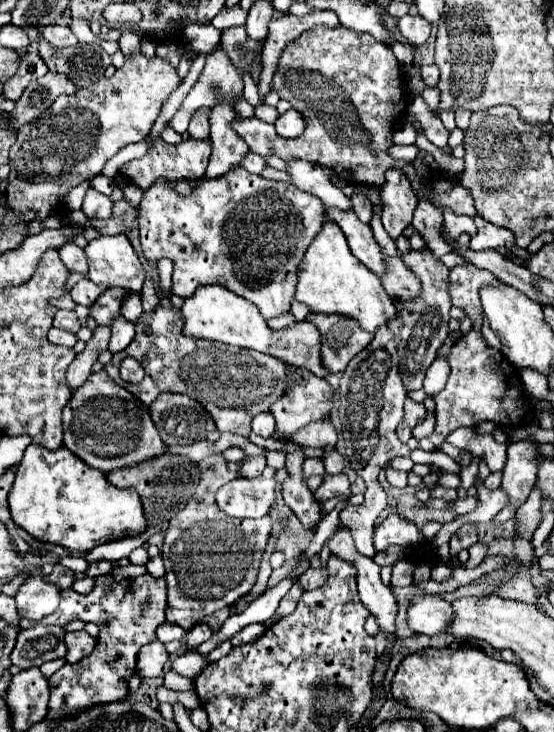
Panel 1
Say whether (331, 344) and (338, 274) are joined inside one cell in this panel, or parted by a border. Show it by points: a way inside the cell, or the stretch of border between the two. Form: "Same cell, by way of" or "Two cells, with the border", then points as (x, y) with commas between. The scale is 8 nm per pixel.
Two cells, with the border (311, 313), (342, 315), (342, 317), (354, 319), (364, 331), (373, 336)

